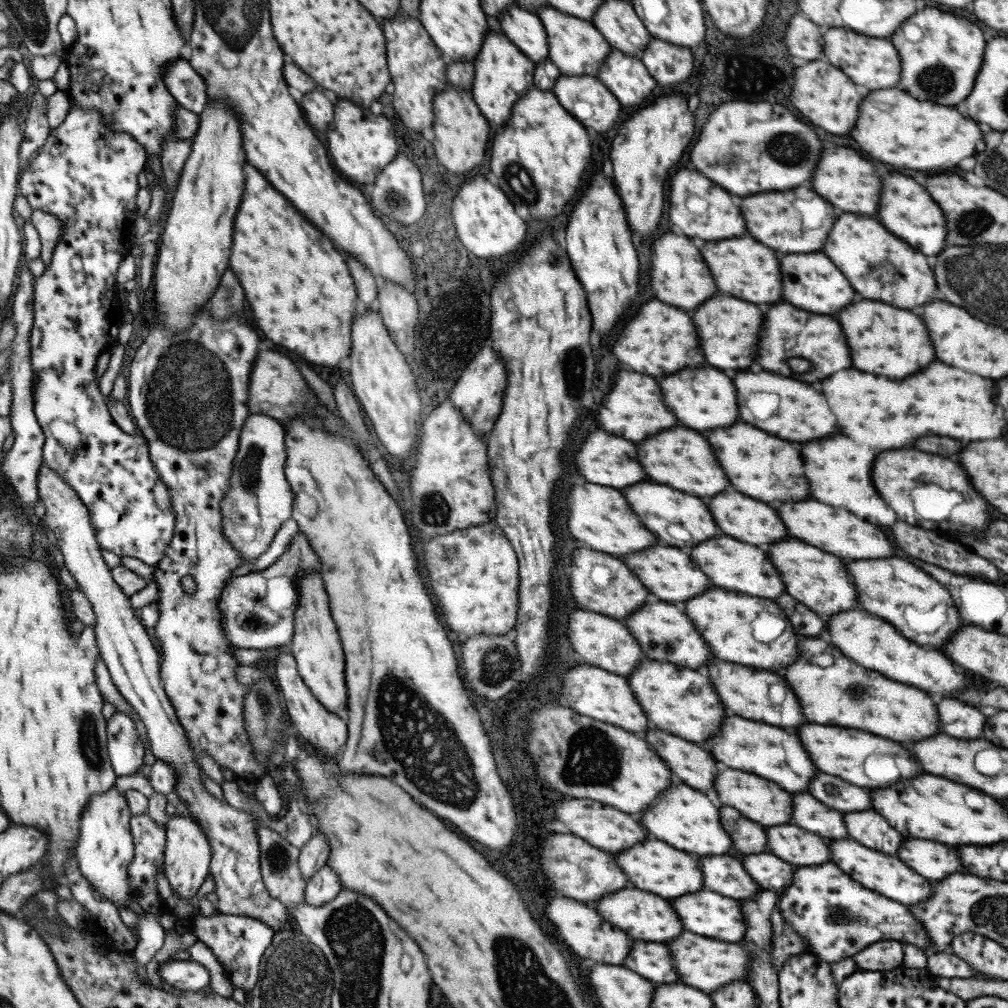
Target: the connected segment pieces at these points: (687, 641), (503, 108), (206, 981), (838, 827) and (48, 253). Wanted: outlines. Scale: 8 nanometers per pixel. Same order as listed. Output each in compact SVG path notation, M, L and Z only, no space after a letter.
M663 602L647 604L635 610L635 614L631 614L629 618L625 618L625 626L627 630L631 630L631 636L641 644L641 650L653 660L663 660L677 666L699 668L699 670L702 670L706 662L710 661L707 658L711 652L707 652L703 638L693 630L691 622L675 606L669 606Z
M487 31L484 34L482 45L474 56L473 78L470 94L481 114L501 126L510 117L511 105L526 91L533 87L532 72L534 63L531 62L503 33L502 31Z
M191 959L173 960L158 966L159 977L178 990L203 990L211 984L209 970Z
M809 794L791 796L791 820L795 826L819 836L847 838L843 816L835 810L829 810Z
M35 209L29 220L38 233L41 244L39 256L44 268L47 268L51 262L54 247L62 237L64 221L55 215Z

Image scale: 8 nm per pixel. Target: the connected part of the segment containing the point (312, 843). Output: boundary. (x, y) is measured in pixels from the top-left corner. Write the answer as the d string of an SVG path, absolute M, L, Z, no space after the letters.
M315 832L312 837L299 848L298 868L301 879L307 882L314 873L319 871L329 854L329 845L326 843L326 836L322 832Z

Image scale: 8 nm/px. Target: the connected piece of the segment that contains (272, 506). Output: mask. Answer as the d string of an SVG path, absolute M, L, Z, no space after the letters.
M251 414L241 435L242 444L234 462L230 492L226 494L221 507L225 518L226 537L230 539L235 550L242 554L245 562L253 562L267 550L281 524L293 516L294 493L285 475L285 431L281 423L269 415Z

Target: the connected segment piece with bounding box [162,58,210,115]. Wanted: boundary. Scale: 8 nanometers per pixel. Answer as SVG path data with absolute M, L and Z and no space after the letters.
M181 58L173 66L166 66L166 85L180 105L201 115L210 102L207 83L187 60Z

